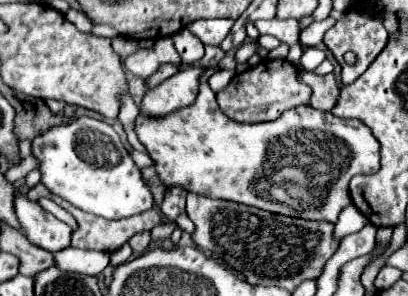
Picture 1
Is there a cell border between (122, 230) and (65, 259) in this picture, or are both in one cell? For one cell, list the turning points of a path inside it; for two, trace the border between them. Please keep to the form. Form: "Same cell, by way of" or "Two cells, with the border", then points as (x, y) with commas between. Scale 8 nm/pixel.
Two cells, with the border (71, 245), (74, 248), (81, 248), (84, 250), (111, 253)

